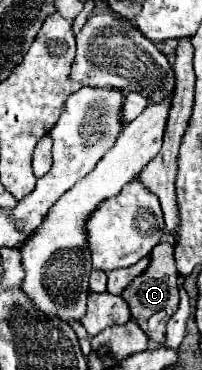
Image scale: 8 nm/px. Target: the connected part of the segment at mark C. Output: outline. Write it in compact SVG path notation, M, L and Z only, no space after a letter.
M160 242L154 246L150 254L150 266L140 278L136 278L124 292L122 298L126 300L132 318L138 322L138 326L144 330L144 334L158 342L164 344L164 334L166 334L166 322L178 308L178 272L176 272L176 262L174 262L174 252L172 244Z

